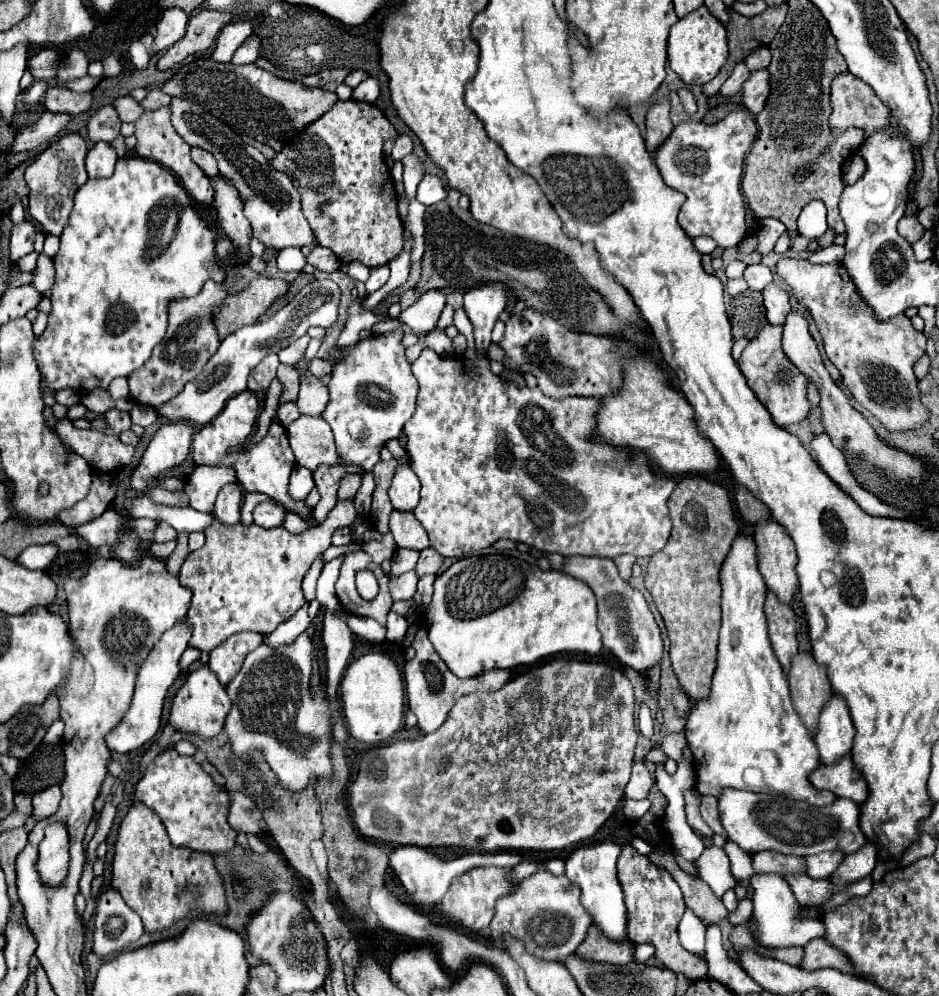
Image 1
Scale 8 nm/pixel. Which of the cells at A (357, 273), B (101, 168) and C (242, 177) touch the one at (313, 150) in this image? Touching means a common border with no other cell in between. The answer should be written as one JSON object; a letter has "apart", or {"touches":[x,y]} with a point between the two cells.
{"A":{"touches":[357,261]},"B":"apart","C":{"touches":[299,196]}}

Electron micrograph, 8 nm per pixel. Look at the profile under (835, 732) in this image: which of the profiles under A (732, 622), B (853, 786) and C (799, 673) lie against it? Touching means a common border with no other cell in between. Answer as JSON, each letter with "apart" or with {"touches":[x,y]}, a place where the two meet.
{"A":{"touches":[817,750]},"B":{"touches":[837,762]},"C":{"touches":[820,714]}}

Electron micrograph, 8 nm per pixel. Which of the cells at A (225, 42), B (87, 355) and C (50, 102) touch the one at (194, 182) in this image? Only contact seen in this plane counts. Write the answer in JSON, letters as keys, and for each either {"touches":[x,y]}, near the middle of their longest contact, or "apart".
{"A":"apart","B":{"touches":[174,175]},"C":"apart"}

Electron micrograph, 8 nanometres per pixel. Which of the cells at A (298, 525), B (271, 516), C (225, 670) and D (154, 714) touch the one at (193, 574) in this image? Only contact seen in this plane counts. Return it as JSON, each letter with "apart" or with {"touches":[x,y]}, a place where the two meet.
{"A":{"touches":[292,532]},"B":{"touches":[266,528]},"C":{"touches":[237,633]},"D":{"touches":[191,631]}}

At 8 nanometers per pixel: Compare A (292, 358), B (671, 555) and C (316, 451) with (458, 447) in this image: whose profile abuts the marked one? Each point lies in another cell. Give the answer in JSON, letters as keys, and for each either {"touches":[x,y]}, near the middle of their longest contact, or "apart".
{"A":"apart","B":{"touches":[670,521]},"C":"apart"}

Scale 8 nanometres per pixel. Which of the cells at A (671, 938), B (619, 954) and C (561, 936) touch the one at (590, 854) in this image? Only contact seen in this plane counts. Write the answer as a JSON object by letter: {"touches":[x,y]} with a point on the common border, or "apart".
{"A":{"touches":[622,892]},"B":{"touches":[607,937]},"C":{"touches":[580,897]}}

